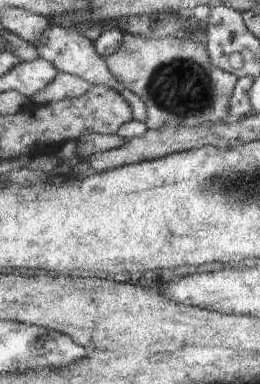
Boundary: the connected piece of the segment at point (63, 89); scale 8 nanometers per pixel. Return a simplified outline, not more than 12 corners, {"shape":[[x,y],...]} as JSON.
{"shape":[[60,72],[53,84],[30,100],[47,105],[80,98],[94,86]]}

